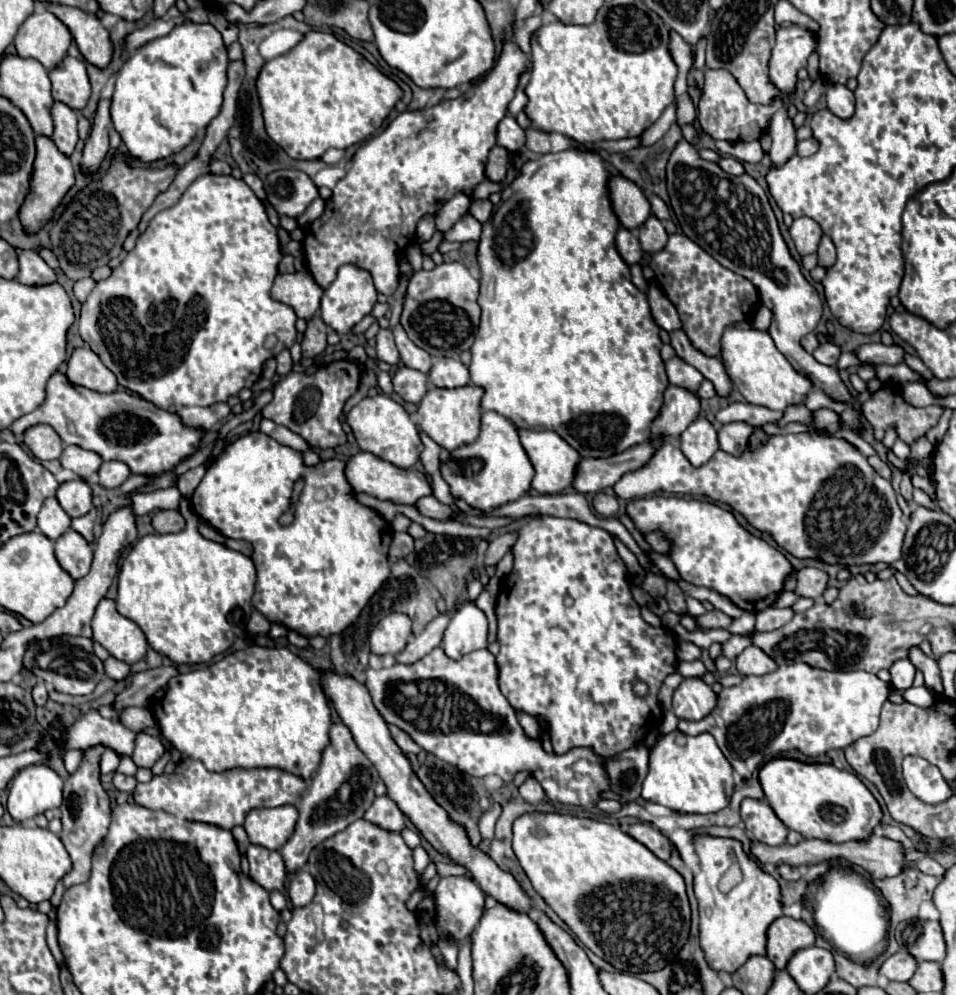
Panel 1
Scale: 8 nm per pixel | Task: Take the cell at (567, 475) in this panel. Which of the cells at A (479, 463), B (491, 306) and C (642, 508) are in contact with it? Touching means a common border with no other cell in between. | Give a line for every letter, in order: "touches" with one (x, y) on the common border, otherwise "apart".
A: touches (527, 457)
B: touches (557, 435)
C: apart

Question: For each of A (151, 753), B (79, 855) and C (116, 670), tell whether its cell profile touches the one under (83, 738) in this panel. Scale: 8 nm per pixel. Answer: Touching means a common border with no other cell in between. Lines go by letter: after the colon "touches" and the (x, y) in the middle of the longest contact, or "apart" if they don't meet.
A: touches (134, 744)
B: touches (96, 745)
C: apart

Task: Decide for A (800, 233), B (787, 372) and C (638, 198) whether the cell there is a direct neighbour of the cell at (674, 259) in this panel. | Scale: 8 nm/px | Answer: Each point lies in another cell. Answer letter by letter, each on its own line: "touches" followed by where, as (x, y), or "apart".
A: apart
B: touches (723, 334)
C: apart

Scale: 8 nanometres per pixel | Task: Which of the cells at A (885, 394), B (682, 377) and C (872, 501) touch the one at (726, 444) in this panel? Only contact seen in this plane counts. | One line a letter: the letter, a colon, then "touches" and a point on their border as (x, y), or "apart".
A: apart
B: apart
C: touches (743, 452)

